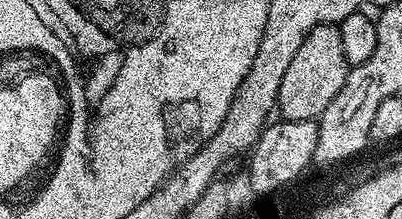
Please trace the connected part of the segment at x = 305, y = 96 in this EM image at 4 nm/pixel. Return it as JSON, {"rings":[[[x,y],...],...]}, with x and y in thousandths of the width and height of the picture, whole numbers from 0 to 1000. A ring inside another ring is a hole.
{"rings":[[[826,110],[784,123],[784,142],[764,160],[754,215],[734,233],[734,269],[724,269],[714,324],[704,324],[704,379],[694,379],[687,511],[711,553],[744,543],[789,553],[799,516],[813,507],[813,470],[823,470],[823,452],[843,434],[871,311],[863,251],[853,251],[853,174],[843,164],[841,119]]]}

